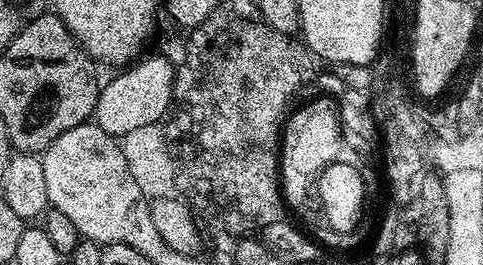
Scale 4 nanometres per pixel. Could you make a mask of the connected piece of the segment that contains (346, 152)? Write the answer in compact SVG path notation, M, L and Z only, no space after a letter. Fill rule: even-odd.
M330 98L322 100L307 99L291 111L282 125L280 137L280 183L282 198L285 200L302 200L306 184L318 180L318 175L328 166L349 161L352 156L346 137L342 135L342 123L337 103Z

